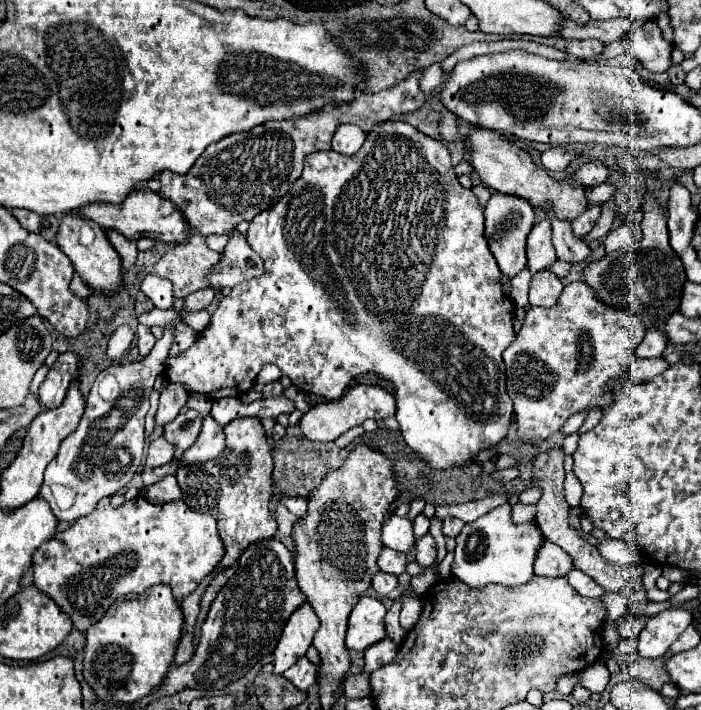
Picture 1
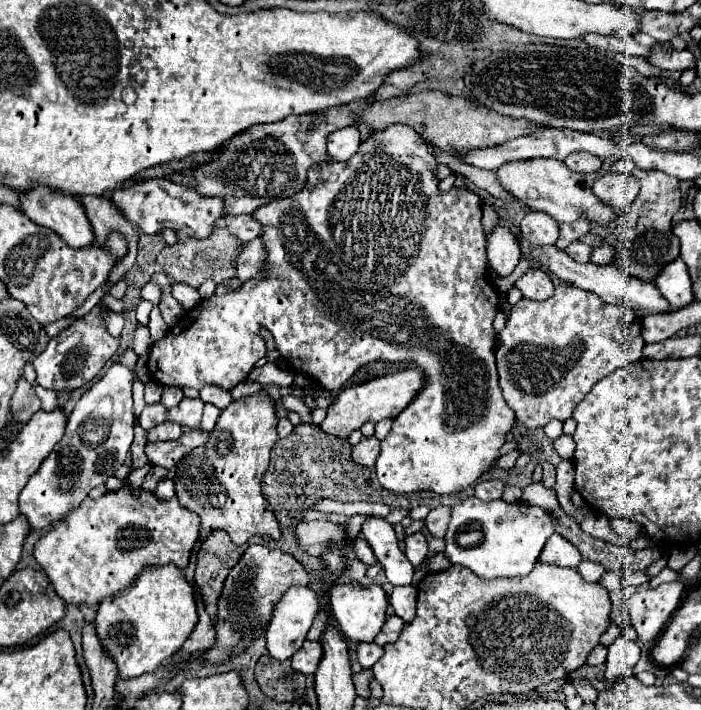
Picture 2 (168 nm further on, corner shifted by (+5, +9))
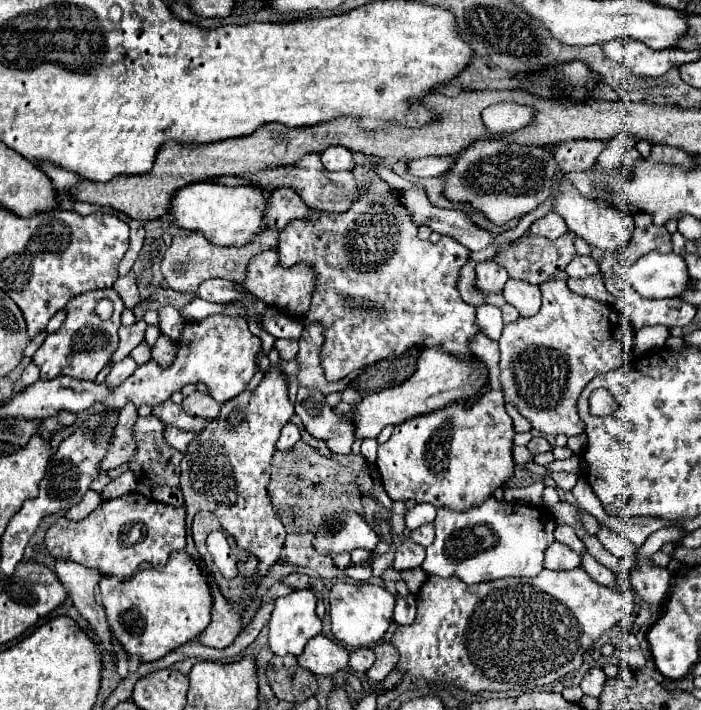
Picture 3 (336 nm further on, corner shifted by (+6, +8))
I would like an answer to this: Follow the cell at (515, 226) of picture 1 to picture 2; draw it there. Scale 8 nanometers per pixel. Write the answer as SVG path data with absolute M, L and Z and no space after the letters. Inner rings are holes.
M497 225L491 237L487 239L487 259L491 269L499 277L509 277L511 271L519 263L519 243L515 241L515 235L507 229Z

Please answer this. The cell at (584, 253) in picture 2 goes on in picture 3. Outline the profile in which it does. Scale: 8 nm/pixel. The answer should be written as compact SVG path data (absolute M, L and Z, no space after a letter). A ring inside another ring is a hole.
M574 256L572 262L566 266L566 272L570 278L586 278L600 272L600 266L590 256Z

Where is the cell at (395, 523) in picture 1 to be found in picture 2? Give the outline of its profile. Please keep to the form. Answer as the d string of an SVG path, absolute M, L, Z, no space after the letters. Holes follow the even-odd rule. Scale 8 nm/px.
M367 517L361 533L371 545L377 563L383 567L387 581L391 585L411 585L415 569L407 561L405 553L397 547L397 535L393 527L383 517Z

